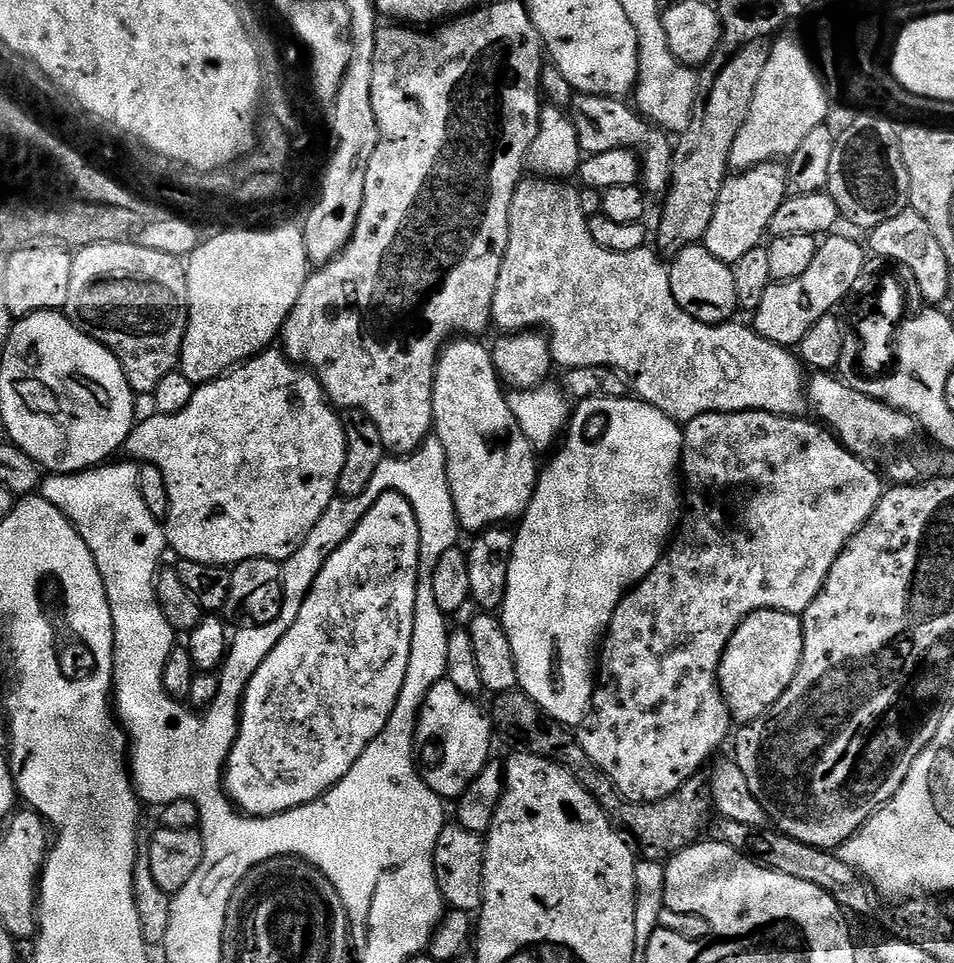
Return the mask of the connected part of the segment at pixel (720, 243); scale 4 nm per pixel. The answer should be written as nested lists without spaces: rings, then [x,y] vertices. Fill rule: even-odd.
[[[783,163],[759,164],[729,175],[722,186],[722,194],[718,194],[718,206],[714,206],[714,218],[710,218],[710,230],[706,230],[702,241],[705,250],[723,264],[735,266],[738,258],[765,243],[764,235],[769,235],[774,213],[788,197],[788,169]]]

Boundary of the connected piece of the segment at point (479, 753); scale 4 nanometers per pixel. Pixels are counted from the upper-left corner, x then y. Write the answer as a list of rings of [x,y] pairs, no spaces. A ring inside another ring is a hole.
[[[448,679],[439,680],[426,694],[424,704],[420,708],[420,717],[416,719],[416,735],[414,737],[414,755],[420,769],[420,776],[445,801],[455,801],[478,778],[478,774],[487,766],[492,752],[492,732],[494,721],[487,711],[484,712],[476,705],[473,697],[462,694],[458,686]]]

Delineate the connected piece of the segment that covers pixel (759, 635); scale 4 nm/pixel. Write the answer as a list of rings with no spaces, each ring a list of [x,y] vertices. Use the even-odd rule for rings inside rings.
[[[762,609],[745,618],[734,630],[720,663],[720,693],[728,707],[728,715],[737,725],[757,720],[794,682],[798,666],[802,662],[801,617],[789,612]]]

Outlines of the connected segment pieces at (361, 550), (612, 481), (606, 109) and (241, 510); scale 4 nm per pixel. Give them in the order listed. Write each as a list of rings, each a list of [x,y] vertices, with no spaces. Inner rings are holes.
[[[384,492],[378,502],[368,509],[368,513],[360,519],[360,525],[352,529],[350,538],[342,542],[334,554],[322,566],[322,574],[314,582],[306,602],[302,602],[302,610],[298,610],[298,618],[294,618],[294,626],[286,630],[286,634],[270,650],[266,662],[258,666],[258,674],[250,678],[244,699],[238,708],[238,723],[240,729],[236,735],[234,746],[230,750],[226,767],[222,773],[224,791],[228,799],[243,815],[259,818],[261,816],[276,816],[279,812],[289,812],[312,800],[319,800],[325,792],[329,792],[362,758],[366,746],[382,734],[394,706],[398,702],[398,694],[402,690],[402,682],[406,678],[406,666],[410,662],[410,642],[414,634],[414,610],[416,609],[416,581],[420,571],[420,531],[414,510],[410,502],[397,492]]]
[[[593,398],[593,399],[590,399],[590,400],[582,400],[582,401],[579,401],[579,403],[577,403],[577,404],[576,404],[576,405],[575,405],[575,408],[574,408],[574,411],[573,411],[573,412],[572,412],[572,413],[571,413],[571,416],[570,416],[570,423],[569,423],[569,425],[568,425],[568,427],[567,427],[567,429],[566,429],[566,439],[565,439],[565,440],[564,440],[564,441],[563,441],[563,444],[564,444],[564,449],[562,449],[562,450],[561,450],[561,452],[560,452],[560,453],[558,453],[558,454],[557,454],[557,456],[556,456],[556,457],[554,457],[554,458],[553,458],[553,460],[552,460],[552,461],[550,461],[550,462],[549,462],[549,464],[548,464],[548,465],[546,465],[546,466],[545,466],[545,468],[544,468],[544,465],[543,465],[543,468],[542,468],[542,471],[541,471],[541,472],[540,472],[540,473],[539,473],[539,476],[538,476],[538,479],[537,479],[537,482],[536,482],[536,489],[535,489],[535,490],[534,490],[534,494],[533,494],[533,495],[532,495],[532,501],[531,501],[531,502],[530,502],[530,506],[529,506],[529,507],[528,507],[528,509],[527,509],[527,510],[525,510],[525,512],[524,512],[524,514],[523,514],[523,517],[522,517],[522,519],[521,519],[521,520],[520,520],[520,521],[519,521],[519,524],[518,524],[518,527],[520,527],[520,532],[519,532],[519,528],[518,528],[518,531],[517,531],[517,532],[516,532],[516,533],[515,533],[515,538],[516,538],[516,541],[515,541],[515,542],[514,542],[514,546],[513,546],[513,547],[512,547],[512,561],[511,561],[511,562],[510,562],[510,570],[509,570],[509,571],[508,571],[508,585],[507,585],[507,586],[506,586],[506,598],[505,598],[505,599],[504,599],[504,607],[503,607],[503,609],[502,609],[502,623],[503,623],[503,626],[504,626],[504,629],[505,629],[505,630],[506,630],[506,634],[507,634],[507,635],[508,635],[508,637],[509,637],[509,638],[510,638],[510,646],[514,646],[514,662],[515,662],[515,663],[516,663],[516,665],[517,665],[517,666],[518,666],[518,678],[519,678],[519,679],[520,679],[520,682],[519,682],[519,687],[520,687],[520,688],[521,688],[521,689],[522,689],[522,690],[523,690],[523,691],[524,691],[524,692],[525,692],[525,694],[527,694],[527,695],[528,695],[528,697],[530,697],[530,699],[532,699],[532,701],[533,701],[533,702],[535,702],[535,703],[536,703],[536,705],[538,705],[538,707],[540,707],[540,709],[541,709],[541,710],[542,710],[542,711],[544,711],[544,713],[545,713],[545,714],[547,714],[547,715],[548,715],[548,717],[549,717],[549,718],[551,718],[551,720],[557,720],[557,722],[559,722],[559,723],[560,723],[560,724],[563,724],[563,725],[565,725],[565,726],[579,726],[579,725],[580,725],[580,724],[581,724],[581,723],[582,723],[582,721],[583,721],[583,720],[584,720],[584,718],[585,718],[585,716],[587,716],[587,714],[588,714],[588,709],[589,709],[589,708],[591,708],[591,707],[592,707],[592,694],[593,694],[593,692],[595,692],[595,691],[596,691],[596,686],[597,686],[597,683],[598,683],[598,649],[599,649],[599,648],[600,648],[600,647],[601,647],[601,644],[602,644],[602,641],[603,641],[603,639],[604,639],[604,637],[605,637],[605,635],[606,635],[606,633],[607,633],[607,631],[608,631],[608,623],[610,623],[610,621],[611,621],[611,620],[612,620],[612,619],[613,619],[613,618],[614,618],[614,610],[618,610],[618,606],[619,606],[619,605],[620,605],[620,603],[621,603],[621,602],[622,602],[622,601],[623,601],[623,600],[624,600],[624,598],[625,598],[625,596],[627,596],[627,595],[628,595],[628,593],[629,593],[629,592],[631,592],[631,591],[632,591],[632,589],[633,589],[633,588],[635,588],[635,587],[636,587],[636,585],[637,585],[637,584],[639,584],[639,583],[640,583],[640,581],[642,581],[642,580],[644,580],[644,579],[645,579],[645,578],[646,578],[646,577],[647,577],[647,576],[648,576],[648,575],[650,575],[650,573],[651,573],[651,572],[652,572],[652,571],[653,571],[653,570],[654,570],[654,566],[655,566],[655,565],[656,565],[656,563],[657,563],[657,562],[658,562],[658,561],[660,561],[660,558],[661,558],[661,556],[663,556],[663,555],[664,555],[664,553],[665,553],[665,551],[666,551],[666,549],[667,549],[667,547],[668,547],[668,545],[669,545],[669,543],[670,543],[670,541],[671,541],[671,540],[672,540],[672,539],[673,539],[673,536],[674,536],[674,533],[675,533],[675,532],[676,532],[676,531],[677,531],[677,528],[678,528],[678,521],[679,521],[679,520],[680,520],[680,519],[681,519],[681,516],[682,516],[682,488],[681,488],[681,485],[680,485],[680,488],[679,488],[679,486],[678,486],[678,485],[676,485],[676,476],[677,476],[677,480],[678,480],[678,473],[679,473],[679,472],[680,472],[680,471],[681,471],[681,468],[682,468],[682,457],[683,457],[683,454],[684,454],[684,430],[683,430],[683,427],[681,427],[681,425],[680,425],[680,424],[679,424],[679,423],[677,423],[677,421],[675,421],[675,420],[672,420],[672,419],[671,419],[671,418],[669,418],[669,416],[667,416],[667,415],[666,415],[666,414],[662,414],[662,410],[658,410],[658,409],[657,409],[657,408],[655,408],[655,407],[654,407],[654,406],[650,406],[650,405],[649,405],[649,404],[646,404],[646,403],[644,403],[644,401],[643,401],[643,400],[641,400],[641,399],[639,399],[639,398],[617,398],[617,399],[615,399],[615,400],[606,400],[606,399],[603,399],[603,398]]]
[[[587,94],[581,95],[575,101],[575,111],[580,111],[581,118],[596,127],[596,132],[581,131],[579,133],[581,149],[585,153],[591,154],[619,148],[633,150],[644,148],[644,152],[642,151],[642,187],[645,193],[663,194],[667,192],[668,185],[672,183],[673,145],[661,129],[645,120],[635,107],[627,108],[624,103],[623,99],[615,96],[589,96]]]
[[[265,350],[259,356],[245,360],[231,372],[219,376],[217,380],[199,385],[193,391],[190,406],[186,406],[186,410],[169,416],[152,414],[149,420],[142,420],[138,424],[140,440],[133,439],[127,445],[126,452],[137,456],[137,458],[132,457],[137,461],[153,464],[162,474],[168,495],[166,544],[171,551],[173,548],[177,552],[180,560],[225,566],[235,566],[247,560],[275,560],[277,562],[288,560],[296,553],[298,546],[306,542],[310,530],[314,530],[314,522],[318,522],[318,518],[322,518],[322,514],[332,505],[337,495],[336,483],[342,474],[342,466],[346,466],[348,447],[343,419],[338,415],[337,409],[326,399],[320,381],[307,368],[293,364],[280,350]]]

